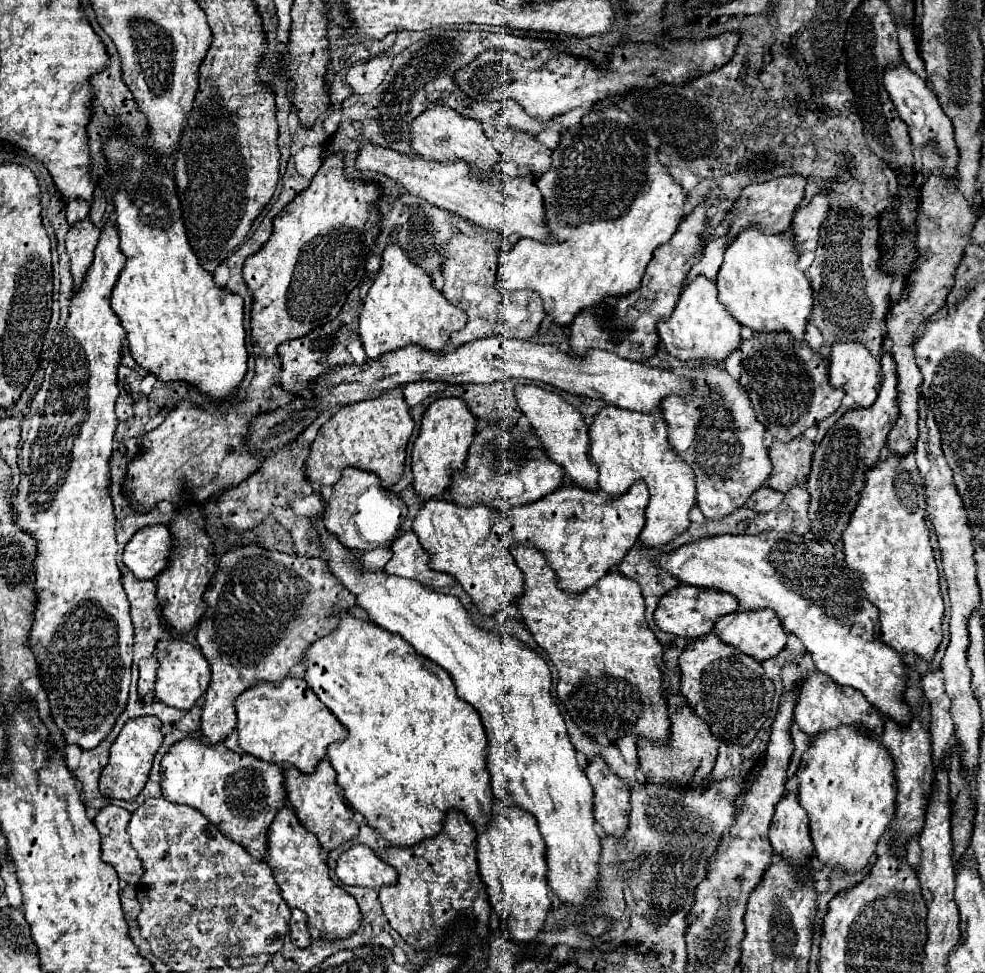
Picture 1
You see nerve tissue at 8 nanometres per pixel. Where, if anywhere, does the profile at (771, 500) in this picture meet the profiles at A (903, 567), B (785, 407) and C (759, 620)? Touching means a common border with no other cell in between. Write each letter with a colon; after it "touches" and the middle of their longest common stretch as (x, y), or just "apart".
A: apart
B: apart
C: apart

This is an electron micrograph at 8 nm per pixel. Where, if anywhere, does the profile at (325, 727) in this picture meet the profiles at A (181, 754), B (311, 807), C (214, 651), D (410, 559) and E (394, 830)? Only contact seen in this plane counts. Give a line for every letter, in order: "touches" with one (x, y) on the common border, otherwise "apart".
A: touches (260, 759)
B: touches (301, 770)
C: touches (248, 688)
D: apart
E: touches (332, 714)

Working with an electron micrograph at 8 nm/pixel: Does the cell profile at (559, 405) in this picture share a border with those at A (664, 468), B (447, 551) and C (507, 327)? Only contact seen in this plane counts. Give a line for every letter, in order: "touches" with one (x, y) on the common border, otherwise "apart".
A: touches (592, 457)
B: touches (581, 486)
C: apart

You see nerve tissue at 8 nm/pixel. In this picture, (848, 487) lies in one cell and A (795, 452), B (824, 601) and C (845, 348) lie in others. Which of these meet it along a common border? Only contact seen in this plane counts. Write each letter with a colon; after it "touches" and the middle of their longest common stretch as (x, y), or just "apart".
A: touches (811, 463)
B: touches (825, 540)
C: touches (879, 388)

